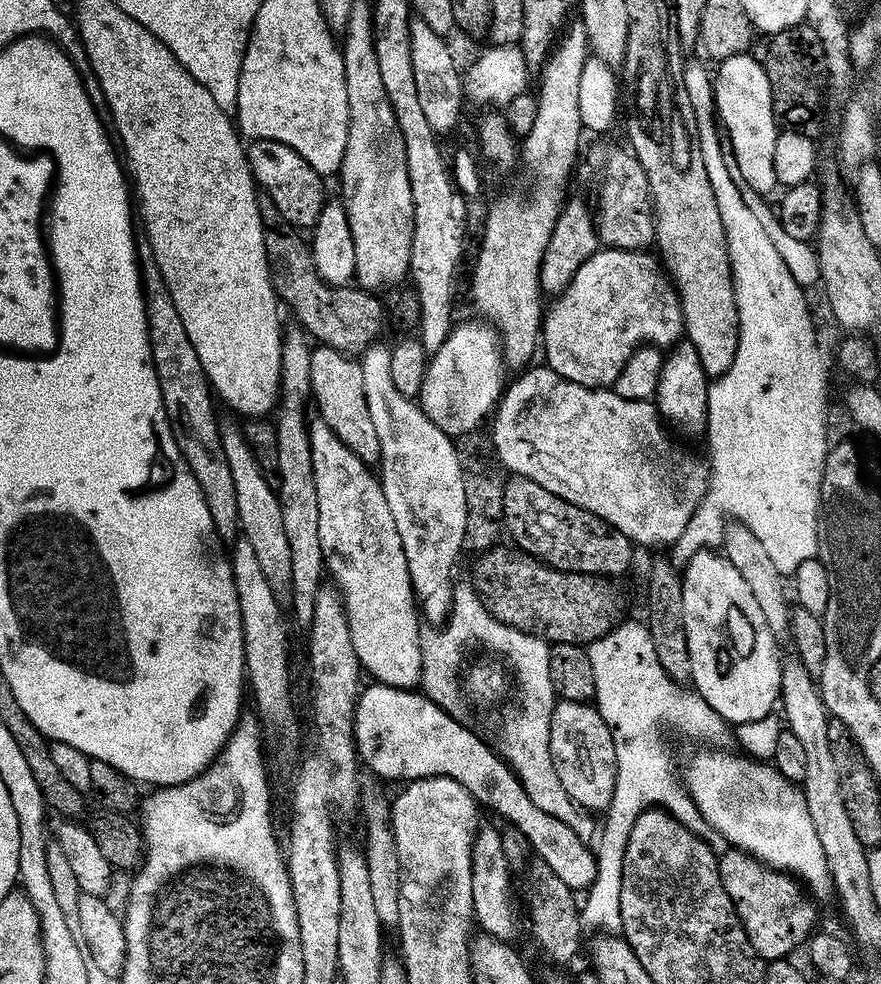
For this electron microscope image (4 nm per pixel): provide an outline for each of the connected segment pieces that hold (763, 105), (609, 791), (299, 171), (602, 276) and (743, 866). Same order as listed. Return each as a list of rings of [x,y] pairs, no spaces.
[[[752,54],[721,60],[717,68],[720,69],[714,72],[715,109],[730,145],[730,156],[734,161],[735,171],[739,179],[756,192],[769,194],[768,192],[777,191],[774,142],[778,125],[772,109],[770,82]]]
[[[561,699],[550,718],[549,748],[561,785],[574,804],[592,814],[607,810],[615,792],[616,760],[611,730],[598,708],[588,702]]]
[[[255,140],[247,145],[246,151],[253,179],[274,200],[279,217],[284,222],[286,220],[305,230],[314,228],[326,203],[323,177],[320,177],[292,147],[284,143],[273,140]]]
[[[601,247],[590,258],[586,258],[586,262],[582,262],[582,266],[578,266],[578,270],[574,274],[568,285],[564,287],[563,292],[555,297],[556,300],[552,304],[552,309],[545,311],[542,316],[542,356],[546,359],[547,367],[553,368],[562,378],[566,378],[570,382],[578,382],[587,388],[608,388],[615,385],[618,374],[622,374],[622,366],[632,357],[633,352],[641,347],[645,342],[652,346],[672,346],[677,343],[685,335],[684,315],[682,314],[682,306],[676,289],[669,277],[666,275],[665,269],[662,267],[661,261],[655,255],[651,256],[648,250],[633,250],[631,248],[610,248]]]
[[[729,850],[724,856],[719,857],[719,861],[722,886],[732,900],[732,905],[736,907],[736,913],[739,914],[740,921],[744,923],[746,934],[760,959],[771,962],[791,957],[791,952],[800,943],[804,944],[813,935],[816,928],[814,926],[816,924],[815,906],[817,907],[817,905],[810,899],[809,893],[802,887],[801,881],[794,875],[761,862],[757,857],[743,850]]]

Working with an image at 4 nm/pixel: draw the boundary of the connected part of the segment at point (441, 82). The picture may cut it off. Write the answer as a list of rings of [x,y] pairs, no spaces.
[[[413,19],[410,26],[410,59],[414,61],[414,82],[418,85],[418,102],[426,113],[433,132],[443,134],[452,132],[460,124],[460,111],[466,105],[464,81],[461,69],[456,69],[456,60],[448,49],[449,41],[439,36],[426,22]]]

